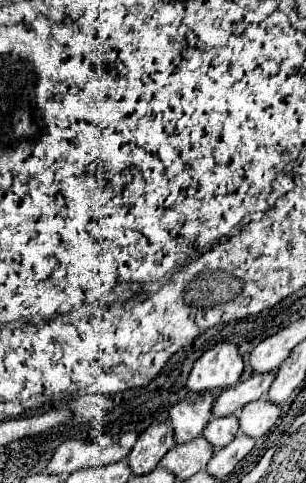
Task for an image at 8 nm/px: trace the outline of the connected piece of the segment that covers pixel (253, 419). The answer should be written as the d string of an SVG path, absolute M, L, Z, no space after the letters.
M260 398L242 408L240 430L250 438L260 438L276 424L278 418L280 418L280 406L276 402L270 402L268 398Z

